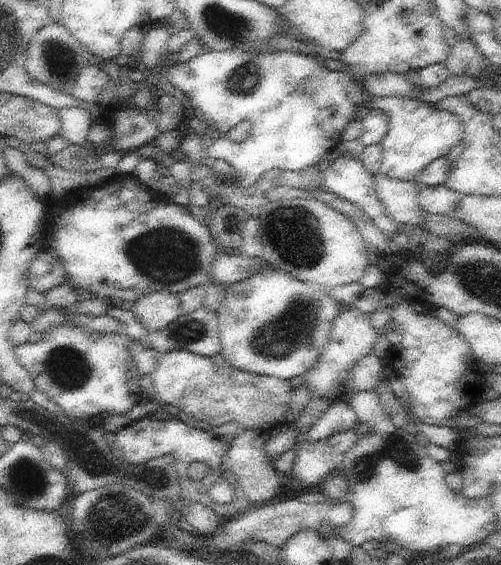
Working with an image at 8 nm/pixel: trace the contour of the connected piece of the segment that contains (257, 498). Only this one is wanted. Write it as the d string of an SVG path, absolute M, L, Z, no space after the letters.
M245 430L241 432L231 444L229 450L225 452L223 460L221 460L221 468L223 472L233 472L233 476L237 478L247 502L251 506L261 506L267 504L269 500L273 500L279 494L279 478L275 474L273 462L269 462L269 458L265 456L265 442L269 438L269 432L257 432L257 430Z

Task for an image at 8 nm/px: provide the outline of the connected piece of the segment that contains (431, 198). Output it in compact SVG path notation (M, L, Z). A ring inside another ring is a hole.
M445 184L419 186L419 206L425 214L445 214L449 218L455 218L455 208L461 198L461 194L449 190Z

